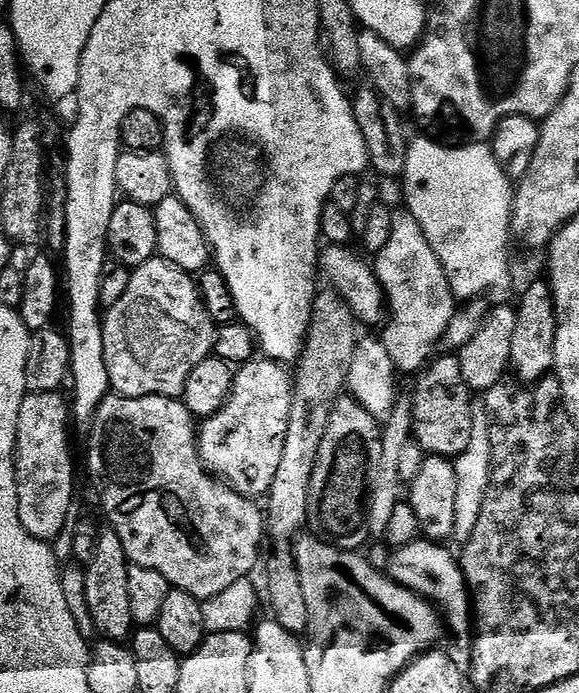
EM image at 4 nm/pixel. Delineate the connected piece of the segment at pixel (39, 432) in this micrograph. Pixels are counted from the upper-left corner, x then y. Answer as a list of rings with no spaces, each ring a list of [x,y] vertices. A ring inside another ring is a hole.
[[[29,392],[22,402],[22,410],[18,410],[18,434],[16,435],[16,481],[18,482],[18,514],[20,521],[25,530],[34,538],[46,540],[49,542],[55,541],[55,536],[59,534],[63,528],[69,527],[67,514],[70,513],[70,508],[76,497],[76,468],[72,465],[72,450],[68,446],[68,426],[70,427],[70,404],[67,399],[63,400],[63,395],[60,392]]]

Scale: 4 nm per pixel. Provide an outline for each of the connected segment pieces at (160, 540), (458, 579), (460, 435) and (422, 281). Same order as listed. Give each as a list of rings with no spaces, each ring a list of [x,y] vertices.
[[[109,394],[98,406],[96,416],[93,418],[88,433],[88,476],[100,495],[100,504],[108,515],[111,531],[122,538],[122,546],[126,550],[129,561],[138,566],[146,566],[146,570],[158,570],[162,578],[174,588],[186,590],[186,594],[195,596],[203,602],[222,593],[228,586],[238,582],[244,577],[251,577],[256,563],[260,560],[260,543],[266,540],[266,516],[255,499],[238,494],[234,489],[225,484],[223,479],[209,474],[204,465],[200,463],[200,450],[198,447],[198,424],[183,399],[170,396],[143,396],[142,398],[130,398]]]
[[[421,538],[410,542],[410,546],[402,546],[391,553],[386,571],[388,577],[398,582],[403,588],[425,597],[433,602],[444,600],[452,596],[442,607],[442,616],[446,621],[446,628],[456,636],[464,636],[473,631],[474,613],[472,611],[472,597],[468,590],[468,583],[464,581],[464,571],[460,569],[460,561],[444,549],[443,543],[432,539]]]
[[[444,354],[448,356],[437,355],[415,377],[416,385],[412,388],[410,399],[412,402],[412,434],[414,440],[420,444],[425,453],[455,458],[465,452],[470,444],[470,434],[472,433],[472,401],[474,393],[468,388],[466,379],[462,376],[462,366],[460,357],[456,354]]]
[[[406,208],[393,211],[390,239],[386,246],[375,255],[372,267],[375,270],[379,284],[383,288],[388,311],[388,319],[383,327],[380,339],[383,345],[386,346],[386,352],[390,355],[391,361],[394,362],[399,373],[417,373],[431,359],[432,350],[436,344],[438,346],[441,343],[446,328],[458,311],[458,302],[438,256],[433,247],[426,241],[426,236],[422,233],[422,228],[418,225],[417,219]]]

